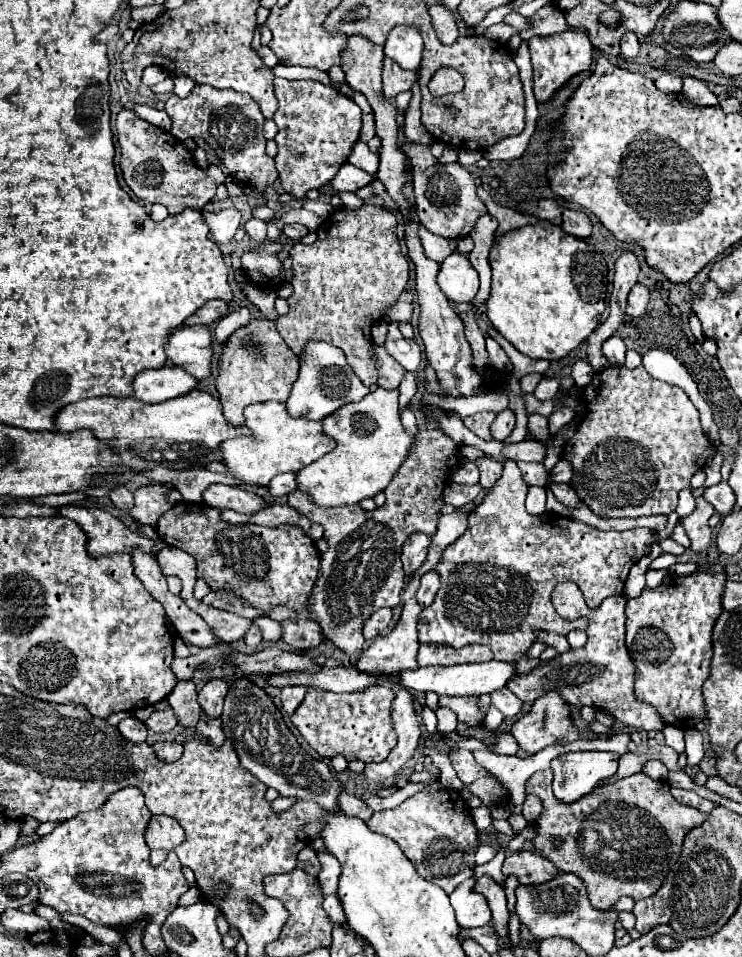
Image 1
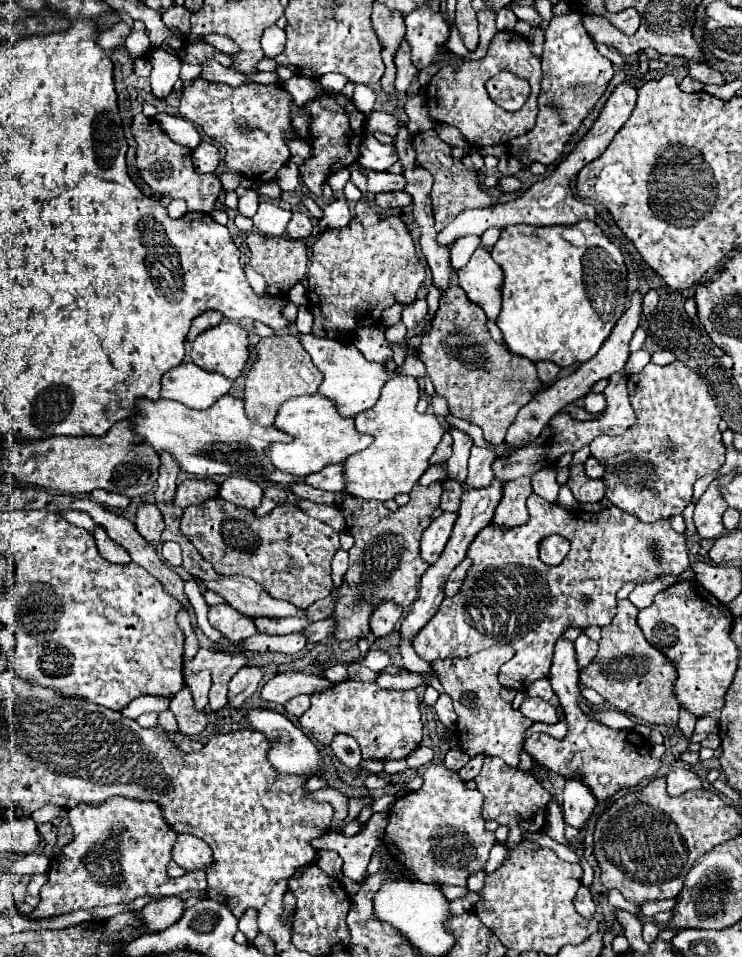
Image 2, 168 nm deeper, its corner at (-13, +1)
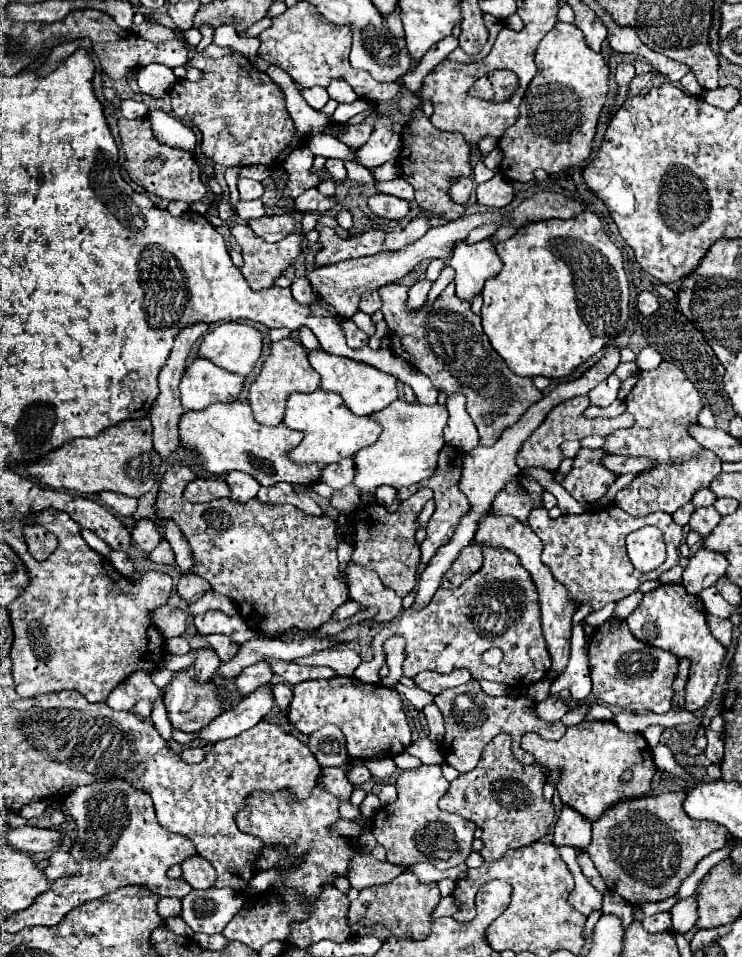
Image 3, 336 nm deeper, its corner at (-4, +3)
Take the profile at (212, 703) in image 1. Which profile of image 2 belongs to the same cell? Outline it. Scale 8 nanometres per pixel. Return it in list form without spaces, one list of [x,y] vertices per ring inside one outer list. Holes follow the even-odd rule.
[[[242,667],[228,685],[228,707],[240,707],[256,689],[262,679],[258,667]]]

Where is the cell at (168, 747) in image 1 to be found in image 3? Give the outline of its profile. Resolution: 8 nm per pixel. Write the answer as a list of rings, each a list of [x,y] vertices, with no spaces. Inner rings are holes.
[[[187,747],[181,751],[181,759],[185,763],[201,763],[205,759],[205,753],[201,747]]]

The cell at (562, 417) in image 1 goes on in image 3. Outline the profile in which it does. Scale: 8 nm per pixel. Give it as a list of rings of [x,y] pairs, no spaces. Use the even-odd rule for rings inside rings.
[[[609,375],[589,393],[589,399],[597,407],[609,407],[617,399],[619,387],[621,387],[621,379],[617,375]]]

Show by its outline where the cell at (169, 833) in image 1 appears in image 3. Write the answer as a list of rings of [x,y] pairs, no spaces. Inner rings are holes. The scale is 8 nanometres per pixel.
[[[191,857],[191,859],[183,861],[181,867],[183,867],[183,877],[187,879],[187,883],[193,889],[209,889],[209,887],[213,887],[213,883],[217,879],[215,869],[203,857]]]

